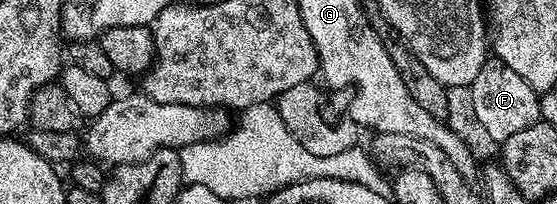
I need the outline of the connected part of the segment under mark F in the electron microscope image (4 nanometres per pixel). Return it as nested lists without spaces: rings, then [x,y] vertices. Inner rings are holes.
[[[487,59],[483,67],[479,67],[479,75],[475,75],[467,93],[482,131],[494,143],[507,140],[515,135],[515,131],[523,131],[523,127],[531,127],[541,115],[541,97],[530,87],[527,79],[515,75],[515,71],[507,67],[507,63],[496,59]]]

